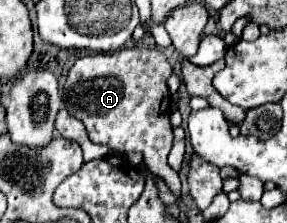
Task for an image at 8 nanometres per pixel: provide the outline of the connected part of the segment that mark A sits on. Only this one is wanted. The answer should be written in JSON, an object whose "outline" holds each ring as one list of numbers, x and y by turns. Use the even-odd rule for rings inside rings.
{"outline":[[131,47,113,53,85,55,75,61,65,81,63,103,67,111,83,121,89,139,103,143,119,153,141,151,145,167,163,177,177,193,181,204,181,179,167,165,167,155,173,143,173,129,169,123,169,89,167,77,173,73,167,57,159,49]]}

